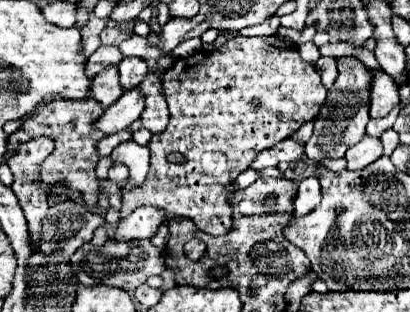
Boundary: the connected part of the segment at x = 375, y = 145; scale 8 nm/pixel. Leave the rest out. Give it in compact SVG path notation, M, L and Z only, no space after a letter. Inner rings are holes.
M365 135L357 145L349 147L345 153L347 159L347 169L363 169L369 163L373 163L375 159L379 159L383 155L383 145L377 137Z

